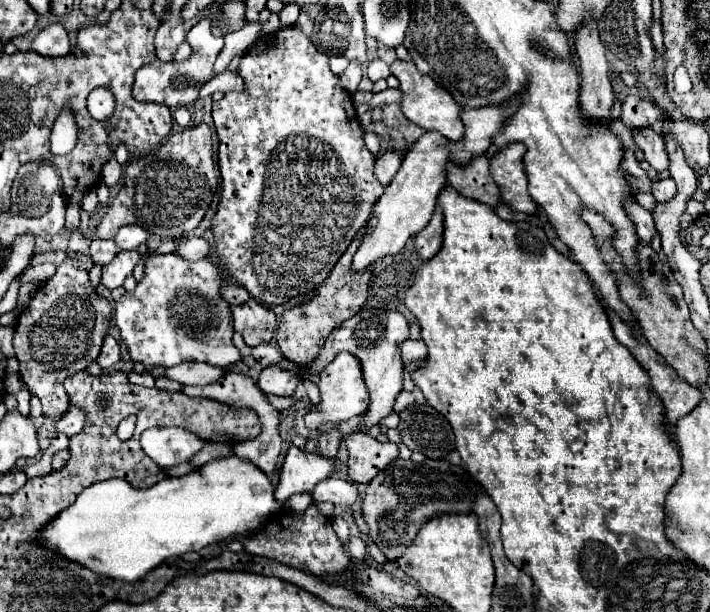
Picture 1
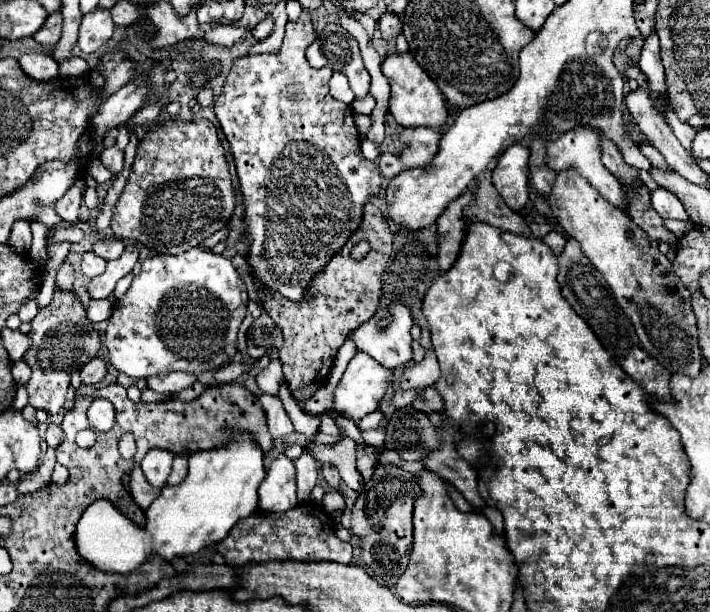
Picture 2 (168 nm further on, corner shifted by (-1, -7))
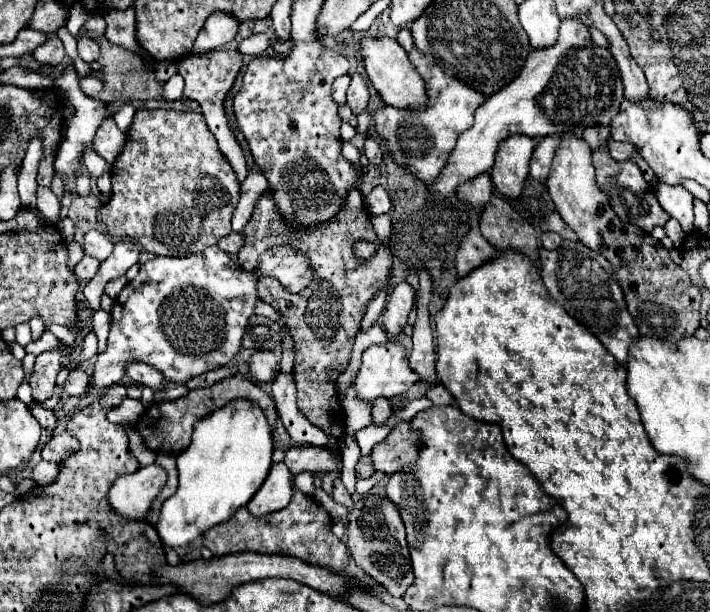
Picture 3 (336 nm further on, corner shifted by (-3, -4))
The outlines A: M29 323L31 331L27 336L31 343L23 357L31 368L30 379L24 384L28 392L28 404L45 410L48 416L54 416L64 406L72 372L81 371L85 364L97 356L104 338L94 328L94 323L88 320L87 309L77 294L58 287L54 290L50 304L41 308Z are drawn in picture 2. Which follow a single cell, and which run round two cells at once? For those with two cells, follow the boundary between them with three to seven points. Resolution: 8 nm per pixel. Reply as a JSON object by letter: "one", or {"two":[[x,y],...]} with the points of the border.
{"A":"one"}

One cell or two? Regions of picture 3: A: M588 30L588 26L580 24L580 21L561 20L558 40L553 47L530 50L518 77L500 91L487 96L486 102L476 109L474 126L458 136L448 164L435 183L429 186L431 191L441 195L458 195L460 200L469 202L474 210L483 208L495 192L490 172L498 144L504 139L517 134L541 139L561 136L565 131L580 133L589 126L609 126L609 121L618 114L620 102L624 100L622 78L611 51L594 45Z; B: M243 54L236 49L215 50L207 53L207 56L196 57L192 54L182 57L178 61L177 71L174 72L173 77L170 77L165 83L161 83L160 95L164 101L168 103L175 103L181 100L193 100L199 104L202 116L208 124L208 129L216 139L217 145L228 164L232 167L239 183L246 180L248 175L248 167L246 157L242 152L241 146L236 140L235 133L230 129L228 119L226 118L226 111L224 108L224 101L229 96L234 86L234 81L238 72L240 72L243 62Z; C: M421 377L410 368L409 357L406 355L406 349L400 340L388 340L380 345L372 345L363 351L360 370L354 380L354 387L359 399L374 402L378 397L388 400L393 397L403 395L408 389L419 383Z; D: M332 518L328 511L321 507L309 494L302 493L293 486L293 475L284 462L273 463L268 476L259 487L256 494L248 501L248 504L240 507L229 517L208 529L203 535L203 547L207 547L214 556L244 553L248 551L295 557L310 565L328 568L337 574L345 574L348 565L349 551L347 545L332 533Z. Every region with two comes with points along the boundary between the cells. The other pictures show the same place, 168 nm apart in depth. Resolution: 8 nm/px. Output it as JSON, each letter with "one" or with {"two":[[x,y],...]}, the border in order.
{"A":{"two":[[489,173],[487,171],[482,172],[469,180],[465,180],[456,188],[457,194]]},"B":{"two":[[174,73],[183,79],[182,96],[184,98]]},"C":"one","D":{"two":[[294,487],[288,504],[278,510],[273,510],[261,516],[254,516],[245,506]]}}

